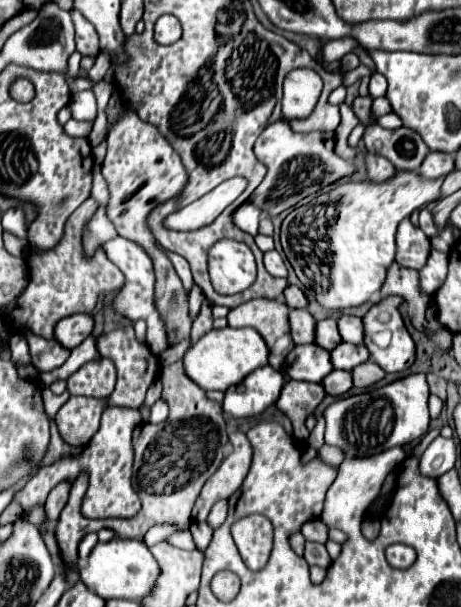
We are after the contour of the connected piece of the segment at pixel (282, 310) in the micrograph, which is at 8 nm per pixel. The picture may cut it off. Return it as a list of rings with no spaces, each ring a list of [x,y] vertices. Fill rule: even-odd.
[[[253,299],[229,311],[229,327],[253,327],[269,347],[269,365],[281,369],[283,359],[293,349],[289,337],[289,307],[283,301]]]

